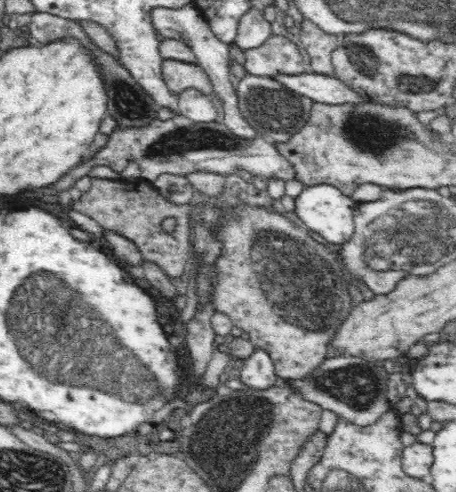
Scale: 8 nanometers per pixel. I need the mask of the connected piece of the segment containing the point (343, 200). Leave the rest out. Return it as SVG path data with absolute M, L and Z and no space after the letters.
M314 185L306 186L295 198L294 211L310 231L320 234L330 243L342 245L349 242L350 236L354 234L353 214L357 204L357 201L332 185Z

